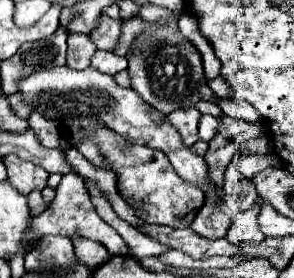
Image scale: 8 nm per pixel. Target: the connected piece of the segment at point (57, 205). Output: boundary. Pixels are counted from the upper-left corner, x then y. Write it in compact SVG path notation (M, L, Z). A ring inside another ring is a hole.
M76 173L62 175L60 185L56 187L56 197L50 203L50 209L36 215L36 217L32 217L28 229L24 231L24 237L28 241L32 241L32 239L38 239L44 233L66 235L66 237L72 237L74 233L78 233L78 235L82 235L86 239L102 243L110 251L110 255L126 255L128 253L128 247L126 247L124 239L108 223L104 223L102 217L96 213L96 209L94 209L94 205L90 201L90 195L88 195L88 191L84 187L84 179L80 175L76 175Z

